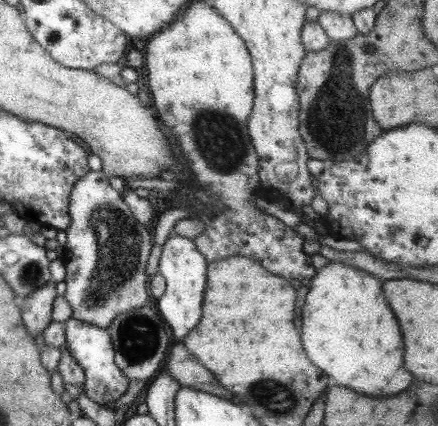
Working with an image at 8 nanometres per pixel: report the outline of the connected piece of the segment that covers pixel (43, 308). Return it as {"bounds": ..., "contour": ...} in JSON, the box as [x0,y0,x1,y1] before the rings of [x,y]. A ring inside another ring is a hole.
{"bounds":[20,281,56,338],"contour":[[[50,281],[20,299],[20,307],[24,307],[24,329],[33,338],[42,334],[51,321],[52,303],[56,297],[54,286],[55,283]]]}

